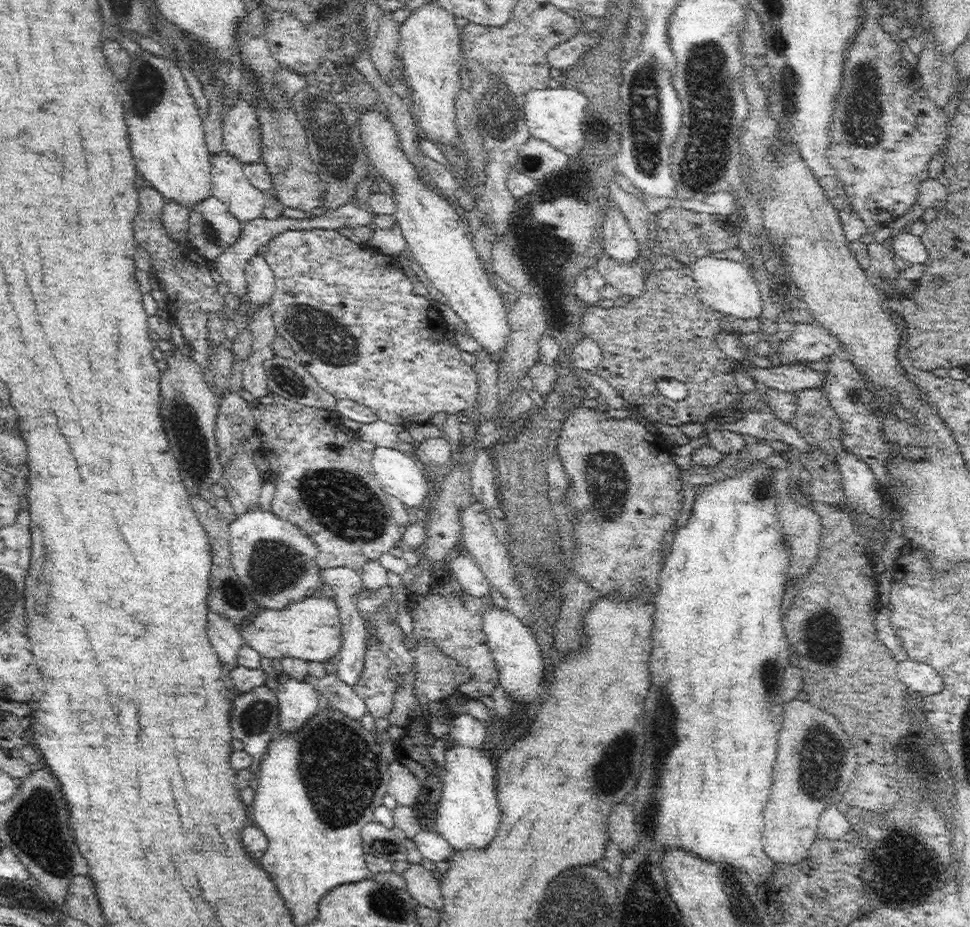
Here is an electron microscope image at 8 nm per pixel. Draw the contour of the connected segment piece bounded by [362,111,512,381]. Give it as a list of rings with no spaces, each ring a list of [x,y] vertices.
[[[370,112],[365,113],[363,122],[362,122],[362,135],[364,135],[364,143],[366,143],[366,152],[368,158],[370,160],[370,165],[372,166],[372,172],[375,176],[384,176],[388,178],[388,180],[394,183],[394,187],[396,187],[396,210],[395,210],[395,217],[400,221],[400,226],[402,227],[402,232],[404,233],[404,237],[406,237],[406,242],[408,243],[408,249],[412,252],[412,258],[418,262],[418,264],[422,267],[426,274],[426,278],[432,282],[432,286],[436,287],[436,290],[442,294],[442,296],[446,296],[447,305],[456,312],[456,316],[464,322],[464,328],[466,328],[466,332],[468,332],[468,336],[480,346],[481,352],[493,362],[493,366],[498,368],[498,381],[499,381],[499,370],[502,370],[502,364],[504,364],[504,358],[506,358],[506,350],[508,350],[508,346],[510,346],[510,334],[512,334],[512,329],[510,329],[510,321],[508,320],[508,312],[506,312],[506,308],[504,307],[504,303],[502,303],[502,298],[500,297],[500,291],[496,289],[496,286],[493,283],[491,273],[489,270],[486,270],[482,260],[480,259],[480,254],[478,254],[473,242],[471,240],[470,231],[468,229],[468,223],[464,219],[464,214],[459,210],[458,207],[450,205],[446,200],[440,198],[434,191],[427,190],[423,184],[420,184],[417,181],[414,169],[410,166],[408,160],[405,159],[403,152],[400,148],[397,148],[397,140],[392,130],[391,123],[386,123],[382,117],[380,117],[380,112]]]

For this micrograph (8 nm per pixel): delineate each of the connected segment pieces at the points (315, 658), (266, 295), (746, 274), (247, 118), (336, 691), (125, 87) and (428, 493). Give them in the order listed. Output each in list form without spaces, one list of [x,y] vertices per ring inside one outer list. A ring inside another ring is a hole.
[[[326,592],[292,602],[285,610],[258,611],[252,622],[238,629],[242,644],[270,661],[290,657],[307,662],[326,662],[333,659],[340,648],[337,608]]]
[[[254,253],[245,266],[245,273],[252,306],[257,305],[260,301],[265,303],[270,300],[275,289],[275,274],[265,253]]]
[[[700,258],[694,264],[694,280],[702,290],[700,297],[704,303],[736,318],[756,318],[762,312],[762,297],[754,275],[755,271],[747,264],[738,264],[728,258]]]
[[[239,96],[222,123],[224,148],[242,162],[262,160],[262,127],[254,103]]]
[[[326,674],[316,679],[315,683],[328,702],[335,706],[335,710],[344,713],[350,720],[360,722],[368,714],[366,703],[335,674]]]
[[[142,52],[139,59],[141,62],[130,62],[130,74],[120,88],[128,132],[128,148],[132,152],[136,168],[146,176],[150,186],[158,190],[166,202],[181,206],[191,213],[200,202],[204,202],[212,194],[212,165],[204,141],[199,109],[174,61],[166,55],[160,58],[148,52]]]
[[[376,448],[371,453],[377,482],[384,494],[410,508],[418,508],[434,498],[418,455]]]

